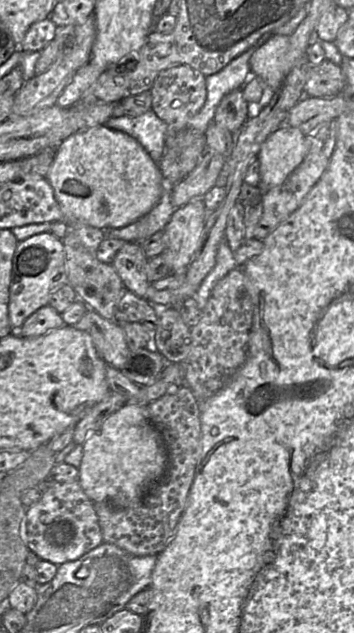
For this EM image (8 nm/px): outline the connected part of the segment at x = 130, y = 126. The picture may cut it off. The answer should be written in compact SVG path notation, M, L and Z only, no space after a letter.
M153 109L137 117L111 117L106 125L134 137L159 165L165 150L168 125Z

